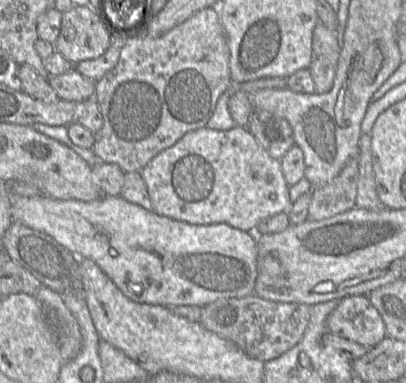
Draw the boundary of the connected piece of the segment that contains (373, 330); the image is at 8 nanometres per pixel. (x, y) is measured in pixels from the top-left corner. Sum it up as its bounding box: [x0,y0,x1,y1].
[326,295,387,348]

